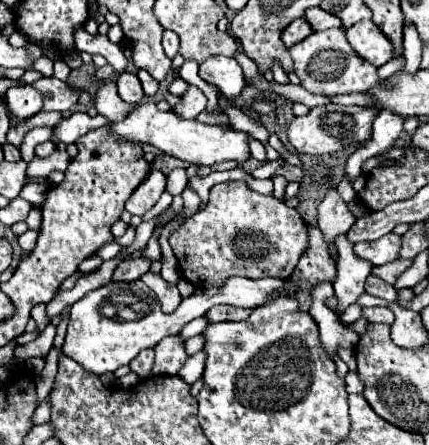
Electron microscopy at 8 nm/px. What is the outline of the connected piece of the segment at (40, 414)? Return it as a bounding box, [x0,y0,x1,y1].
[32,396,51,425]

